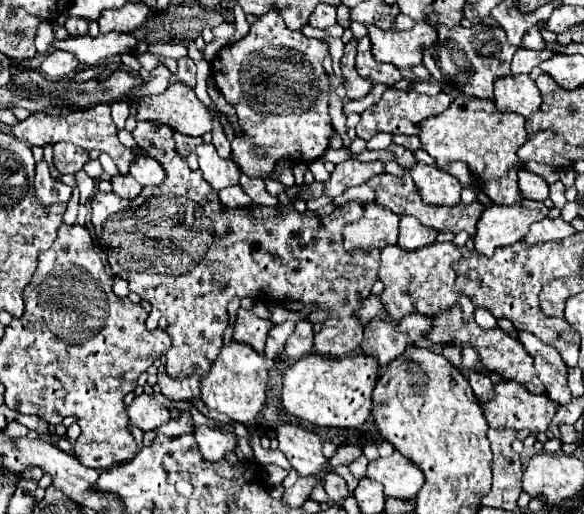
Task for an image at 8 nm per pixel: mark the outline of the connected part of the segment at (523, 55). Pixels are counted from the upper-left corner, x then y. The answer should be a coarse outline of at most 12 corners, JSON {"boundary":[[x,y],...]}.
{"boundary":[[518,48],[512,74],[530,74],[552,56],[550,50]]}

